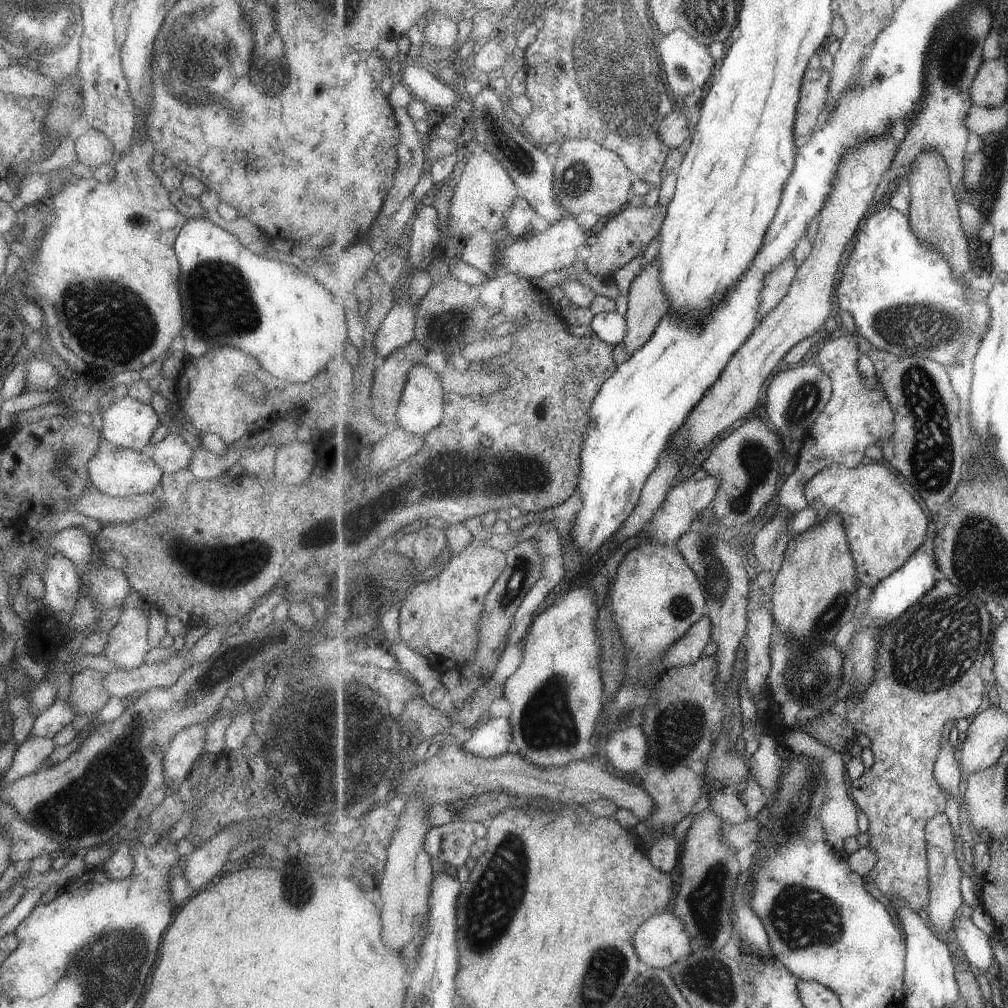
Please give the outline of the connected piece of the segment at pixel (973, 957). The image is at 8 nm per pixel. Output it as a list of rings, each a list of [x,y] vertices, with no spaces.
[[[960,913],[954,920],[953,932],[954,939],[970,964],[983,973],[988,972],[994,961],[991,948],[993,938],[981,930],[971,916],[963,916]]]

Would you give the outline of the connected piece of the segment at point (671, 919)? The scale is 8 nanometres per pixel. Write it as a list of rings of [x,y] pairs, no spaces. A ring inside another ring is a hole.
[[[672,908],[651,917],[639,927],[638,934],[634,938],[635,948],[643,962],[644,967],[670,968],[681,956],[691,956],[694,953],[691,937],[685,928],[685,923],[674,915]]]

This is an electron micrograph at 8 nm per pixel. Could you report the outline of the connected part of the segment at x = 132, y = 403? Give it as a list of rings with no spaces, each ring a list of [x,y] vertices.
[[[125,395],[102,412],[100,436],[115,447],[144,451],[159,419],[149,403]]]

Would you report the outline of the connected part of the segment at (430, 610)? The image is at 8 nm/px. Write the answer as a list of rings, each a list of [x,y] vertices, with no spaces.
[[[473,543],[457,556],[452,557],[439,574],[429,581],[413,586],[400,608],[399,623],[402,640],[406,641],[415,652],[423,654],[423,656],[427,656],[427,652],[430,650],[433,656],[429,660],[431,660],[431,666],[437,672],[444,673],[446,670],[461,672],[476,652],[480,638],[478,624],[486,607],[487,595],[498,582],[499,576],[503,574],[507,561],[506,552],[484,546],[481,543]]]

